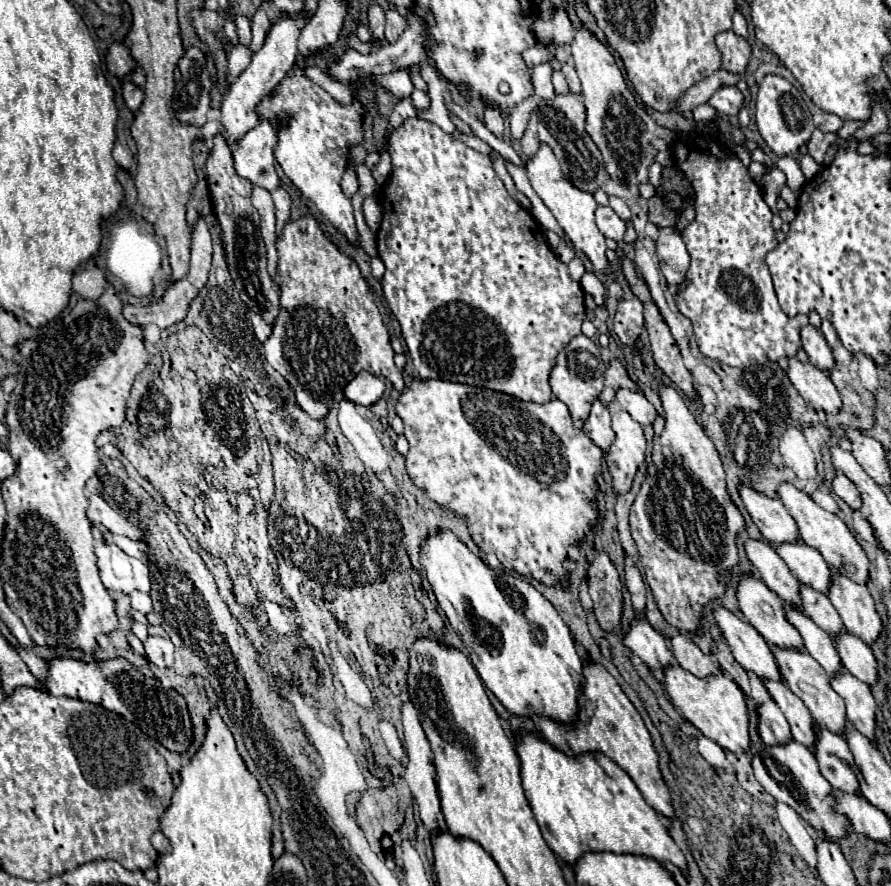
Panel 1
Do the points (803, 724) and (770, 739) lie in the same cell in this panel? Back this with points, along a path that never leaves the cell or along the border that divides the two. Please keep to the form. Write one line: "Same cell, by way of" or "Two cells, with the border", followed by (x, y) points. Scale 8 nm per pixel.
Two cells, with the border (772, 699), (776, 701), (780, 710), (784, 713), (792, 731), (793, 741)

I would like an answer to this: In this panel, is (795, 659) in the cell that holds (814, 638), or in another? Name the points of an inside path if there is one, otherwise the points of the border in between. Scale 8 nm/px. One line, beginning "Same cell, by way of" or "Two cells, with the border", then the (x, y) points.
Two cells, with the border (804, 649), (824, 668), (826, 674), (831, 679)

